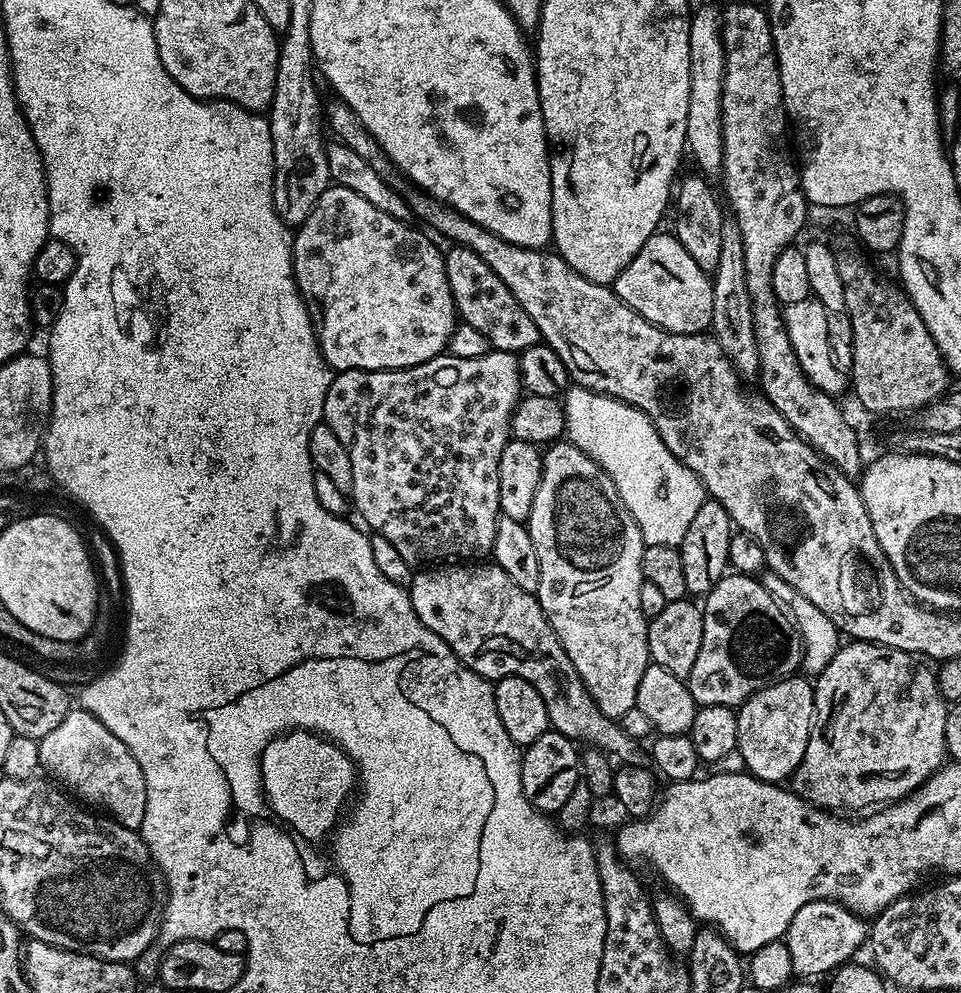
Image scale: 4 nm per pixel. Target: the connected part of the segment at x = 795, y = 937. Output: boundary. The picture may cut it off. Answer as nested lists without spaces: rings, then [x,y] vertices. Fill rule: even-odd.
[[[811,900],[810,903],[803,904],[798,912],[800,916],[796,913],[791,916],[796,924],[789,920],[786,927],[786,943],[792,955],[792,969],[797,977],[822,971],[827,960],[851,961],[855,957],[852,955],[860,947],[864,948],[869,939],[869,925],[837,901]]]

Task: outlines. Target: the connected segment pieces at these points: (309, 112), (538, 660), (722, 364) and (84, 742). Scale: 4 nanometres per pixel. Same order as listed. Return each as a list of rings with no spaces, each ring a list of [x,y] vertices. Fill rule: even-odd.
[[[310,38],[306,40],[306,50],[302,52],[302,62],[282,62],[282,59],[278,58],[278,62],[276,63],[276,72],[275,72],[275,94],[272,98],[272,107],[268,110],[268,123],[269,128],[271,130],[271,142],[272,142],[272,153],[275,158],[275,188],[273,188],[273,196],[275,198],[275,202],[277,207],[279,207],[280,216],[283,218],[285,224],[289,226],[299,226],[301,222],[307,218],[309,214],[309,210],[313,206],[313,202],[320,197],[322,190],[326,187],[329,187],[331,176],[329,174],[329,164],[328,164],[328,156],[327,156],[327,147],[325,141],[322,142],[322,126],[318,124],[318,118],[320,119],[320,101],[318,102],[318,98],[316,96],[316,88],[312,82],[312,72],[314,76],[313,70],[313,58],[312,58],[312,47],[310,46]]]
[[[444,562],[439,566],[428,566],[413,575],[408,597],[412,600],[418,618],[422,618],[422,622],[430,630],[434,630],[434,634],[438,634],[448,643],[453,654],[467,668],[474,669],[480,676],[488,676],[492,664],[499,660],[513,660],[516,663],[515,675],[529,680],[544,700],[549,725],[555,731],[572,733],[578,714],[586,710],[583,704],[589,701],[588,691],[554,630],[548,625],[539,600],[533,593],[522,590],[522,586],[518,586],[514,578],[506,574],[506,570],[502,570],[495,562]]]
[[[512,244],[512,274],[510,280],[512,282],[504,283],[510,290],[510,294],[514,294],[514,298],[522,306],[522,310],[526,310],[526,314],[532,320],[535,331],[540,332],[545,341],[559,354],[561,360],[568,365],[570,369],[570,376],[577,385],[583,386],[602,396],[613,396],[616,400],[621,400],[623,404],[634,406],[642,414],[652,420],[652,425],[656,427],[656,433],[662,438],[664,445],[670,450],[670,454],[674,454],[679,458],[684,465],[689,468],[692,473],[700,477],[700,483],[708,490],[707,495],[711,499],[720,503],[721,507],[727,512],[727,519],[738,529],[741,528],[745,537],[751,538],[756,545],[758,545],[764,552],[764,563],[770,569],[773,568],[775,575],[779,579],[784,580],[792,588],[796,589],[797,593],[807,603],[815,605],[817,611],[825,612],[826,615],[831,616],[836,621],[837,625],[846,626],[853,621],[853,616],[856,612],[864,612],[864,608],[868,608],[868,588],[872,588],[872,576],[868,576],[868,564],[864,564],[864,560],[874,558],[876,560],[882,559],[884,553],[880,551],[876,535],[872,529],[864,503],[860,498],[860,489],[850,479],[848,483],[844,481],[849,477],[845,476],[843,480],[843,472],[836,476],[836,488],[832,488],[832,484],[828,484],[828,475],[826,475],[825,457],[815,452],[814,454],[814,468],[812,468],[812,476],[808,476],[806,482],[782,482],[782,476],[792,476],[794,472],[794,462],[802,462],[806,458],[806,452],[812,449],[812,444],[809,441],[801,438],[793,425],[780,412],[773,410],[771,407],[762,408],[758,402],[744,402],[736,388],[740,384],[734,384],[734,374],[730,372],[730,365],[732,361],[730,356],[724,352],[722,346],[719,344],[715,335],[708,334],[703,336],[697,330],[669,330],[660,327],[659,324],[652,324],[649,320],[644,318],[642,314],[635,312],[630,306],[626,306],[626,302],[622,302],[617,298],[615,291],[607,284],[595,284],[586,278],[582,278],[582,274],[578,274],[570,265],[565,263],[560,256],[556,255],[552,250],[537,250],[535,248],[519,248],[517,244]],[[762,424],[768,424],[766,430],[780,430],[780,446],[772,444],[770,438],[762,438],[760,430]],[[859,558],[860,564],[864,564],[864,568],[860,568],[860,572],[856,572],[856,560]]]
[[[79,706],[73,707],[66,714],[66,718],[62,718],[62,722],[58,722],[58,728],[50,730],[50,734],[46,734],[39,740],[38,745],[39,767],[43,771],[45,768],[57,780],[55,783],[65,793],[71,794],[77,801],[85,800],[85,802],[80,802],[87,805],[89,809],[101,808],[106,815],[113,816],[118,823],[125,824],[132,830],[139,827],[143,812],[140,767],[138,762],[134,762],[130,750],[126,750],[126,746],[122,746],[122,742],[118,742],[118,738],[114,738],[114,734],[110,734],[110,730],[106,730],[106,726],[102,726],[102,722],[98,722],[98,718],[94,718],[94,714],[84,711]]]

